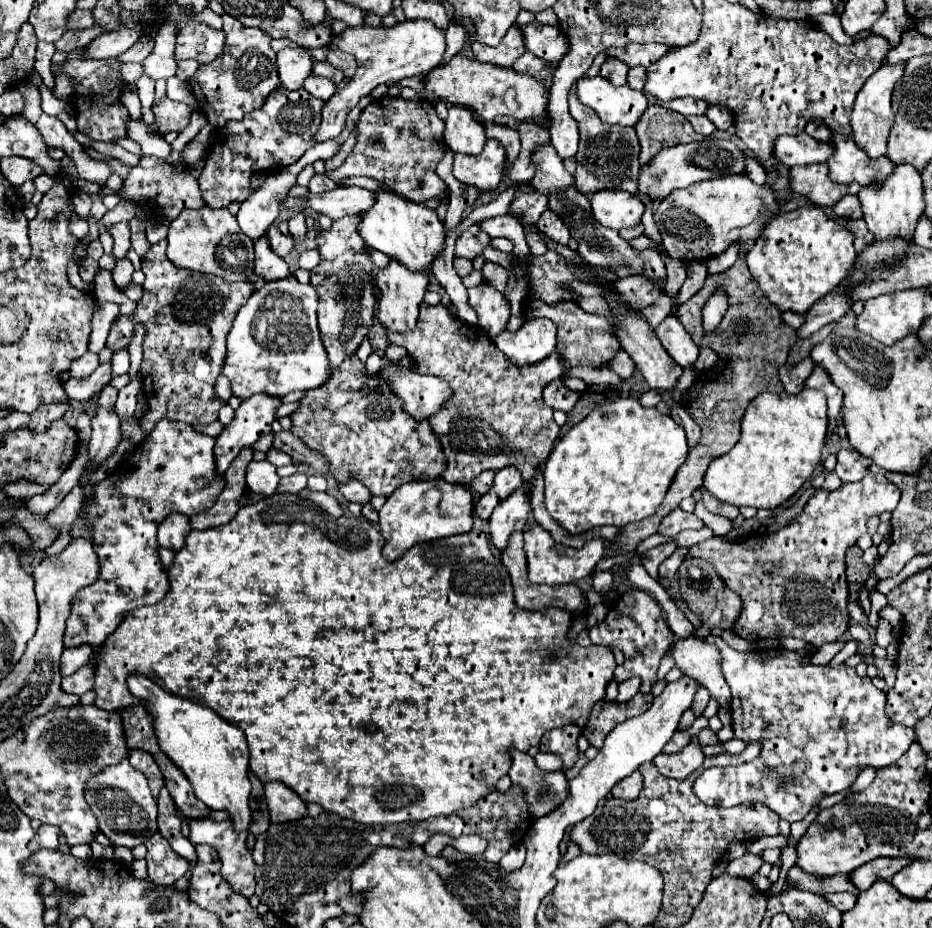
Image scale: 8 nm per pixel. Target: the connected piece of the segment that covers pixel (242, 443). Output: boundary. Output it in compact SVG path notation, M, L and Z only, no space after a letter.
M257 394L255 398L247 398L247 402L241 402L241 406L235 410L235 416L231 420L231 424L227 424L223 428L223 432L215 438L215 466L217 466L217 474L223 476L225 470L229 468L229 464L233 462L233 458L247 446L253 446L261 436L271 432L271 422L275 420L275 410L281 404L279 398L267 398L267 394Z

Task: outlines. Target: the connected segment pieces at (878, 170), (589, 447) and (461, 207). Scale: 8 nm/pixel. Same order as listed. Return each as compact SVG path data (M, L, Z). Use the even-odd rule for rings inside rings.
M833 134L831 144L835 152L827 160L827 166L833 182L859 182L861 186L867 186L871 182L883 182L883 178L887 178L887 174L893 170L893 164L887 156L877 160L869 158L869 154L855 144L851 134Z
M617 398L609 404L597 406L579 424L575 424L549 454L545 476L545 508L571 534L587 532L595 526L627 526L655 514L663 502L675 472L687 458L687 438L683 428L671 416L659 414L657 408L645 408L635 398Z
M447 150L447 154L443 156L443 162L439 164L439 176L447 182L449 186L449 206L447 206L447 214L445 214L445 230L455 228L461 220L463 220L463 212L475 204L475 200L479 198L479 188L475 186L467 186L461 184L453 174L451 174L451 158L453 152Z

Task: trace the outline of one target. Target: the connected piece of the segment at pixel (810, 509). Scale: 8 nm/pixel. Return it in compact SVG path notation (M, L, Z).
M869 474L859 482L843 484L839 490L827 492L817 490L803 512L791 520L787 526L779 528L775 534L761 536L749 534L739 538L741 542L729 542L723 536L713 536L705 542L699 542L689 548L693 558L709 560L719 576L725 580L727 588L737 592L743 600L743 610L739 620L733 626L733 632L745 640L761 640L761 638L803 638L809 644L823 646L827 642L837 642L849 628L849 582L845 574L845 552L857 544L857 540L867 534L867 522L873 514L891 512L899 504L899 488L891 484L883 474Z

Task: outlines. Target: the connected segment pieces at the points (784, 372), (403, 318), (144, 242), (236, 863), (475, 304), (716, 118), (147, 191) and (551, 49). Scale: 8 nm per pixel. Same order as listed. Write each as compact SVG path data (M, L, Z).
M807 356L799 364L795 364L795 366L783 366L783 368L779 368L779 378L781 378L783 386L785 386L785 392L787 394L801 392L803 390L803 382L811 374L813 366L815 366L813 360Z
M391 258L387 268L381 268L375 274L375 286L379 290L379 320L383 322L383 326L395 332L413 330L417 322L419 304L423 302L423 294L429 286L429 272L413 272Z
M131 222L131 246L133 246L133 250L135 250L141 258L145 258L147 248L151 248L151 242L145 238L145 234L141 234L141 230L137 230L137 232L133 234L133 222Z
M211 810L209 816L205 818L185 818L189 822L189 828L191 828L191 834L189 834L189 840L193 846L197 844L207 844L211 848L217 850L219 854L219 860L221 860L221 874L223 878L229 882L229 886L243 894L243 896L251 896L255 892L255 862L251 858L251 852L247 848L247 832L237 832L233 822L219 822L223 814L217 812L217 810Z
M481 282L479 286L469 288L469 304L477 312L479 326L487 330L491 338L495 338L499 330L505 330L505 324L511 314L509 314L509 302L503 296L503 292Z
M709 104L705 116L719 128L719 130L727 130L733 124L733 114L725 108L725 106L717 106L717 104Z
M143 156L141 164L137 168L133 168L133 172L123 182L121 194L123 194L123 200L155 200L163 208L163 216L169 216L169 218L177 218L177 214L185 208L205 206L199 184L195 182L193 176L189 176L187 172L175 176L173 166L169 166L163 160L153 158L153 156Z
M531 22L531 24L523 24L523 26L517 24L517 28L523 34L525 50L533 52L535 56L539 56L547 62L559 62L565 56L567 38L557 26Z

